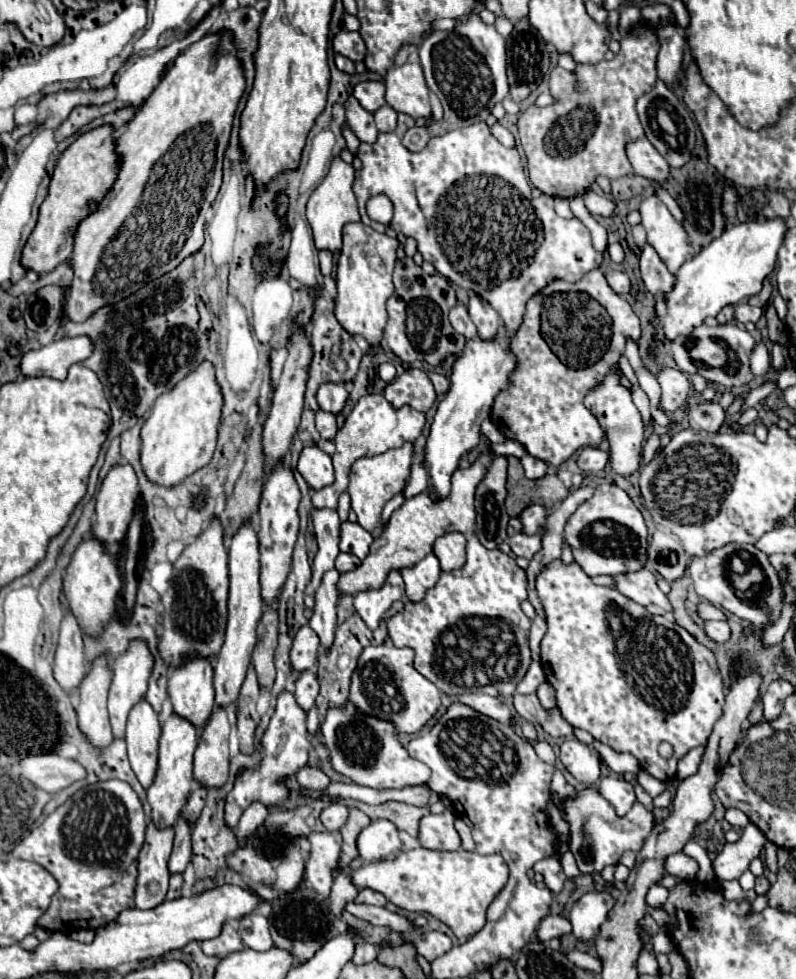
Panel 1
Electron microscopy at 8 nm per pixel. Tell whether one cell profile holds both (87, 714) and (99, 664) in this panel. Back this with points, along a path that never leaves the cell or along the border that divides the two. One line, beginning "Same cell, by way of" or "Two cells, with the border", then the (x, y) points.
Same cell, by way of (100, 689)

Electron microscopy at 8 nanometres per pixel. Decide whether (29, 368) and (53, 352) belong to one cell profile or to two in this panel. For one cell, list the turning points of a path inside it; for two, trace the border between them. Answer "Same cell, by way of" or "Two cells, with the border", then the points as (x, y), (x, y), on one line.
Same cell, by way of (41, 356)

